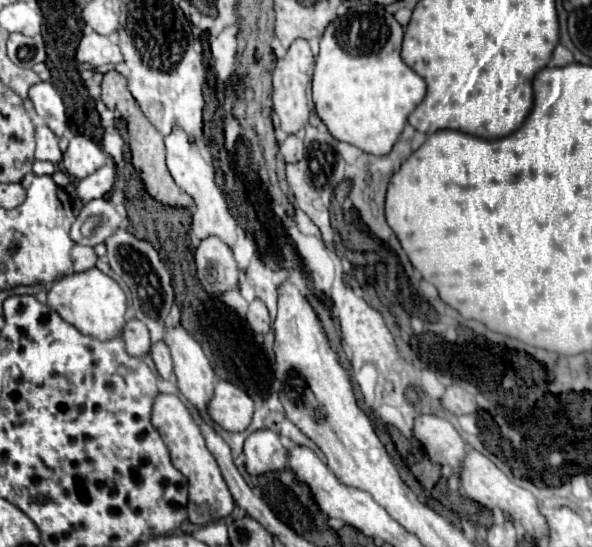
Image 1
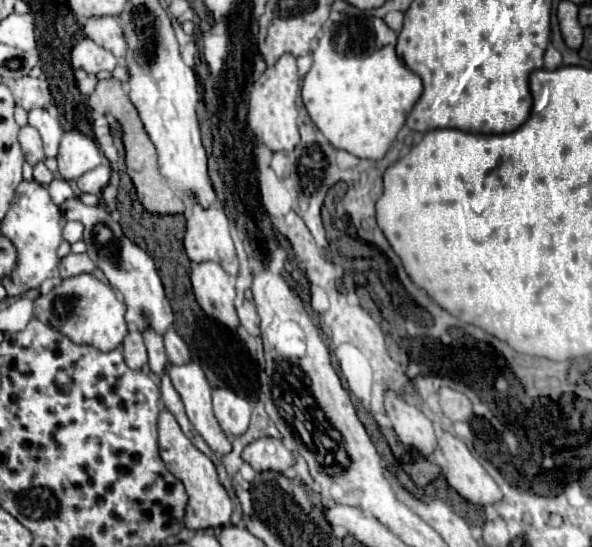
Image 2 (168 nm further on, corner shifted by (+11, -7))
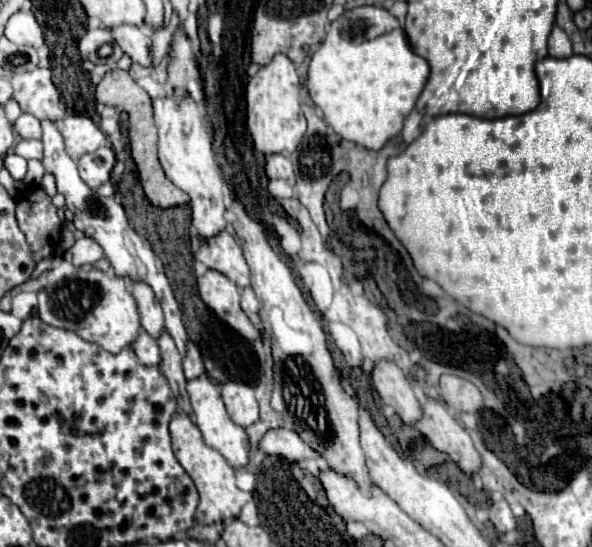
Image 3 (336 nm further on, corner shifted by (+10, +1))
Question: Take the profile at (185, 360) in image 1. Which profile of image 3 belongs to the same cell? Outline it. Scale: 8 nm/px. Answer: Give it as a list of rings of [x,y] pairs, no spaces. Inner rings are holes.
[[[204,373],[204,375],[196,377],[196,379],[186,381],[186,389],[188,389],[188,397],[190,397],[190,403],[192,403],[192,409],[194,409],[196,425],[200,429],[206,445],[210,445],[212,449],[220,451],[234,469],[246,465],[248,463],[248,447],[250,447],[250,443],[248,443],[246,431],[228,417],[226,407],[224,407],[222,399],[220,399],[220,387],[216,383],[212,383],[208,379],[208,375]]]

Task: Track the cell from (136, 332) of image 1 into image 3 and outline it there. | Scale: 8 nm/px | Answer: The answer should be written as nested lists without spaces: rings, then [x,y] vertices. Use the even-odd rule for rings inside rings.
[[[140,331],[138,337],[132,343],[132,349],[142,365],[158,365],[160,363],[160,353],[158,353],[158,343],[146,331]]]

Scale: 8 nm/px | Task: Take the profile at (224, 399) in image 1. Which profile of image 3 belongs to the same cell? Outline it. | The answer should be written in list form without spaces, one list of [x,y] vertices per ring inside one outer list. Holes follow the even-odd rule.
[[[228,381],[222,385],[222,401],[230,419],[240,425],[248,427],[258,421],[258,403],[254,397],[254,389],[246,383]]]

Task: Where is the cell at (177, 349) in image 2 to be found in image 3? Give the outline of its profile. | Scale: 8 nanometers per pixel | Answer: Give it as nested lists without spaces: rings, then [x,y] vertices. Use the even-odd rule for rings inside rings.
[[[192,341],[186,343],[186,355],[184,355],[182,363],[184,363],[184,375],[188,379],[194,379],[194,377],[204,373],[204,363],[200,359],[200,351],[198,351],[198,347]]]

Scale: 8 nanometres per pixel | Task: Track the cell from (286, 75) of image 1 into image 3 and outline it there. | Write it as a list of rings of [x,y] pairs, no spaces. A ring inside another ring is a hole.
[[[276,55],[268,65],[264,65],[246,87],[246,111],[248,111],[248,131],[254,139],[254,147],[262,153],[292,153],[304,131],[306,119],[300,109],[300,79],[296,67],[286,55]]]

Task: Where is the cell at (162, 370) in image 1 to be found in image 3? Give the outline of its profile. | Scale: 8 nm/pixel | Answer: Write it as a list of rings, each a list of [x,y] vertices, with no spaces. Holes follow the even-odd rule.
[[[132,283],[132,295],[138,305],[142,327],[150,337],[158,339],[164,331],[164,315],[158,299],[154,297],[152,289],[146,283]]]

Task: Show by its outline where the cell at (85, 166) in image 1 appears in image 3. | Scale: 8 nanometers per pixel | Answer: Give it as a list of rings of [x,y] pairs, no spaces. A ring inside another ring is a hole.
[[[68,115],[62,125],[60,131],[64,135],[64,143],[66,143],[66,153],[70,155],[70,159],[74,159],[78,169],[78,159],[84,153],[96,151],[98,147],[106,147],[108,139],[106,135],[88,119],[88,117],[80,117],[80,115]]]

